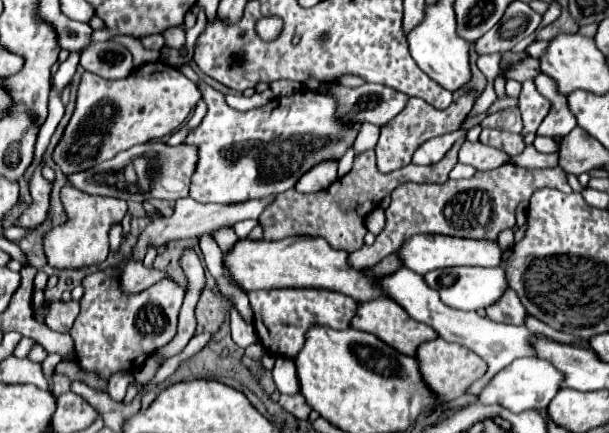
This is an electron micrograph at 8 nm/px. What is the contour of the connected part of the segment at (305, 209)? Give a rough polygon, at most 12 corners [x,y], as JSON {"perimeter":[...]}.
{"perimeter":[[464,138],[432,166],[382,174],[374,150],[322,192],[278,194],[264,240],[322,236],[350,254],[404,182],[446,182]]}

